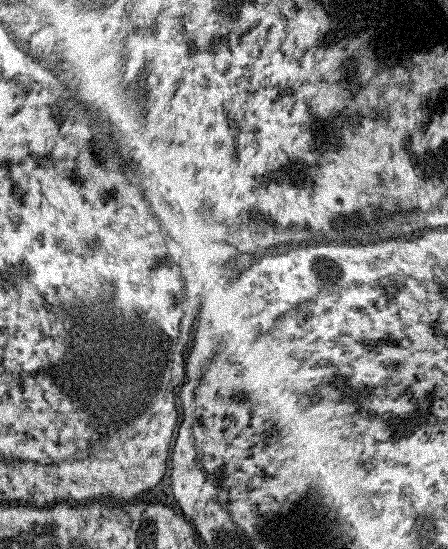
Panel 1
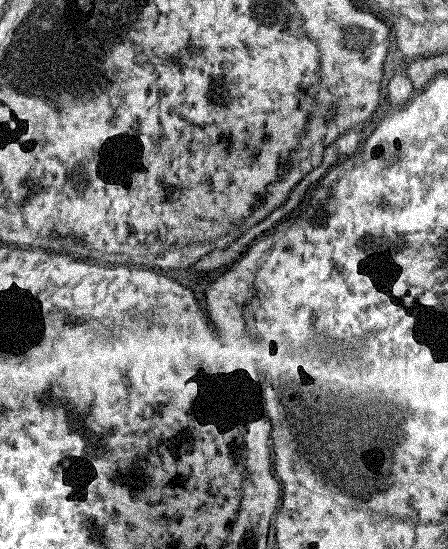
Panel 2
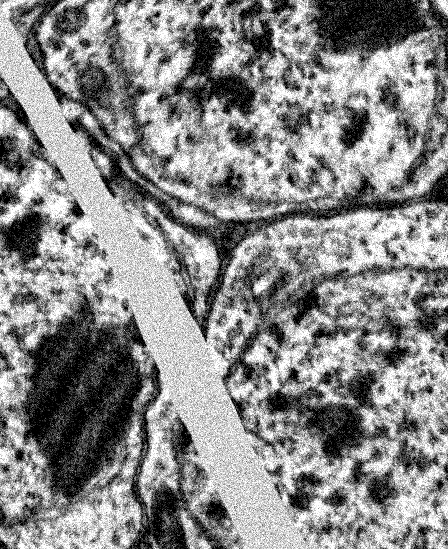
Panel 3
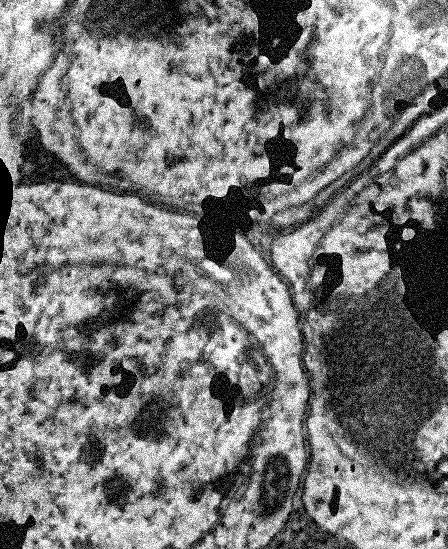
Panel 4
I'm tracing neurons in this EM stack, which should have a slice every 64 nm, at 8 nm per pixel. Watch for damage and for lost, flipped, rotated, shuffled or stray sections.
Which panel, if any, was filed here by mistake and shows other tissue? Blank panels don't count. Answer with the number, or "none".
none

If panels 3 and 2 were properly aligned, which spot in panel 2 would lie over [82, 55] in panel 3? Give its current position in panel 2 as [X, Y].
[341, 78]

